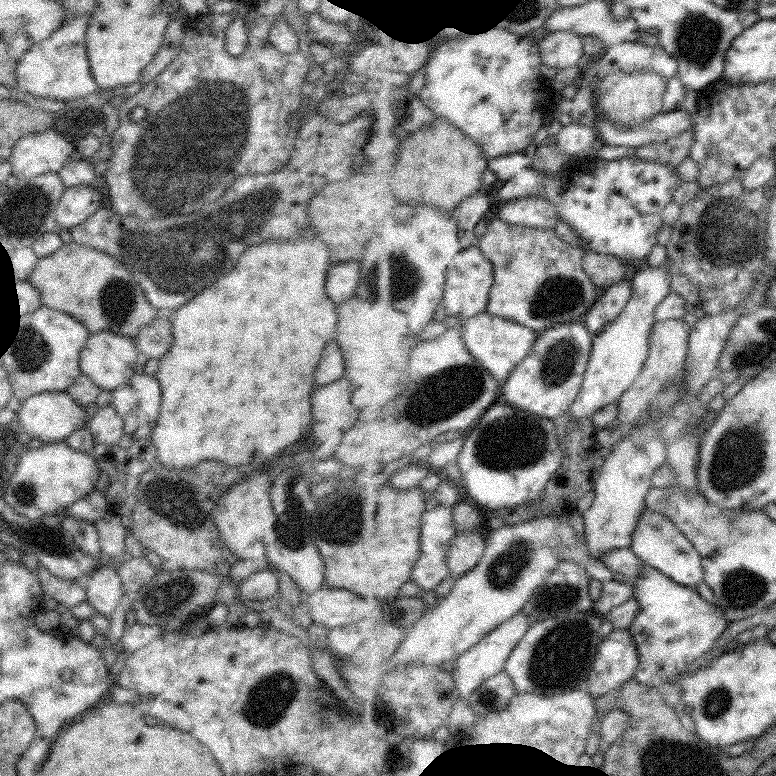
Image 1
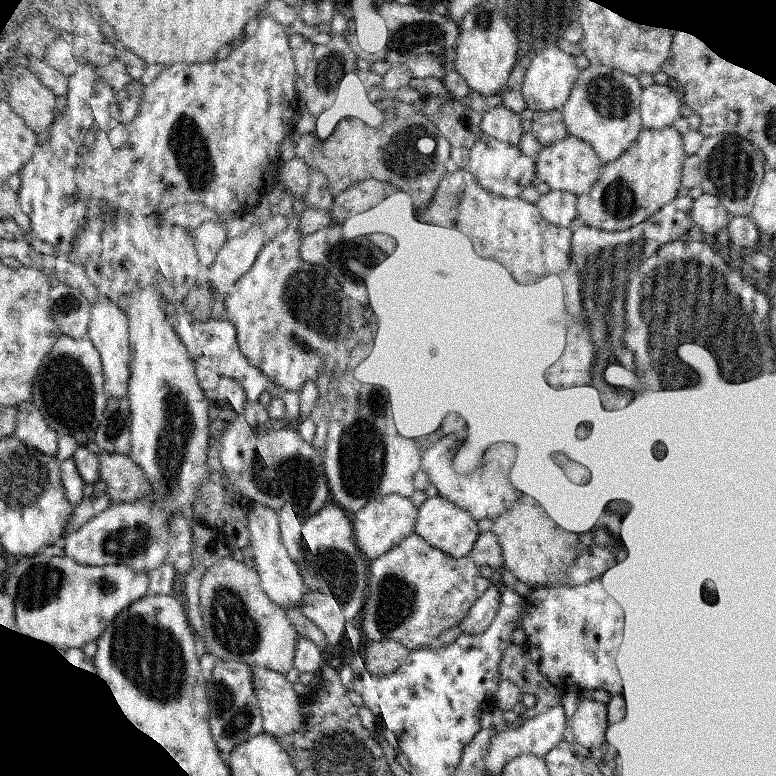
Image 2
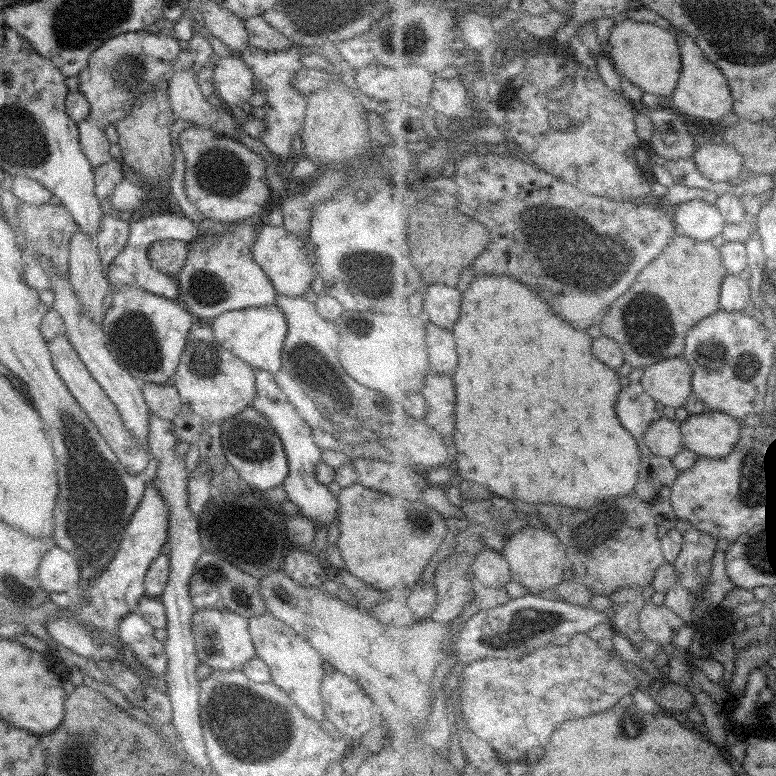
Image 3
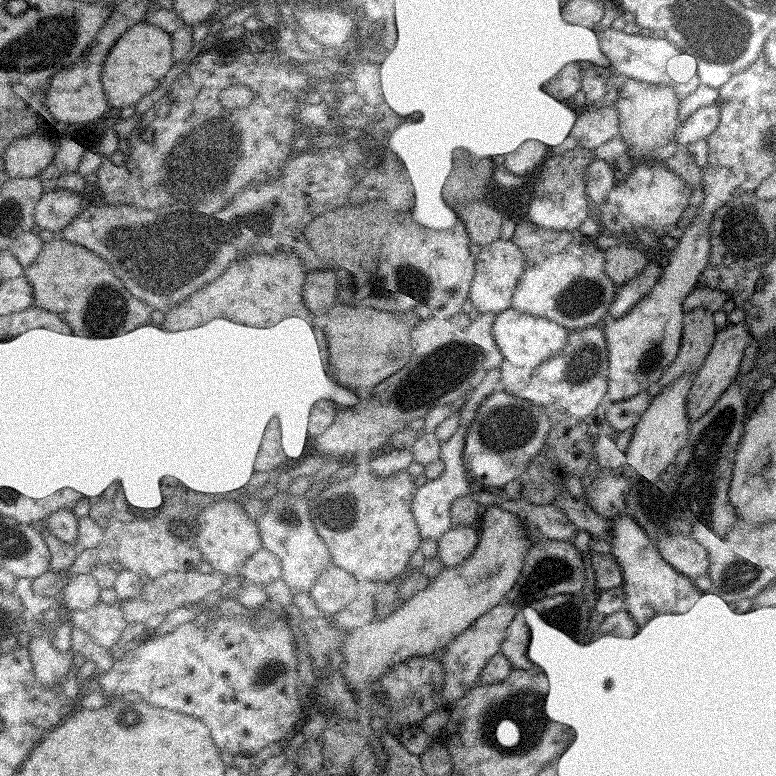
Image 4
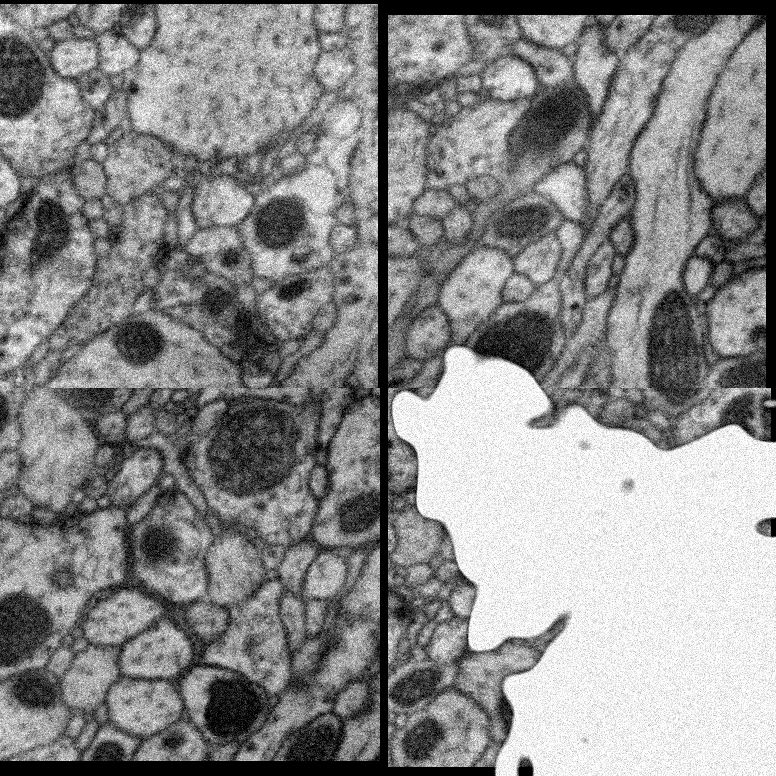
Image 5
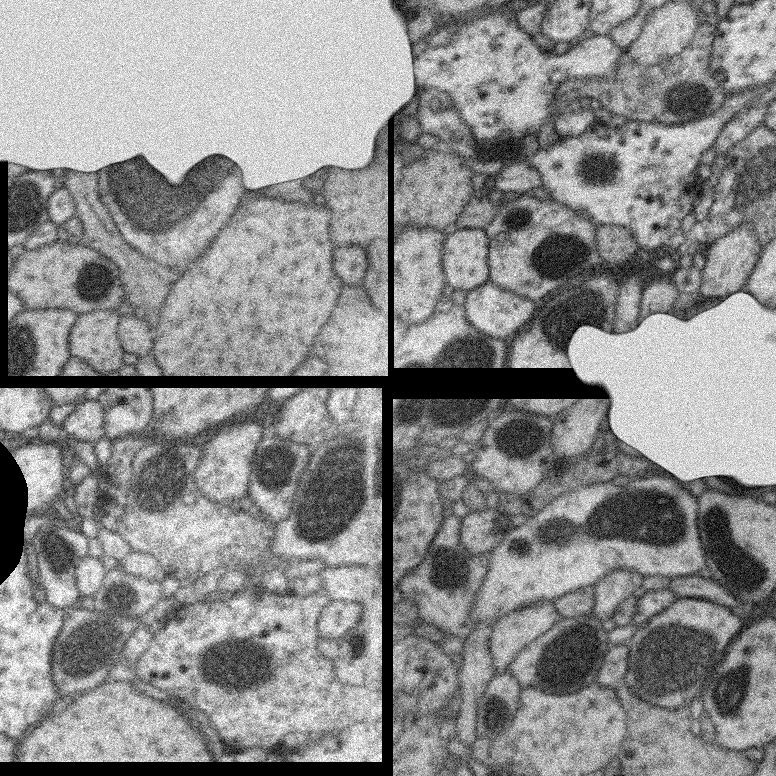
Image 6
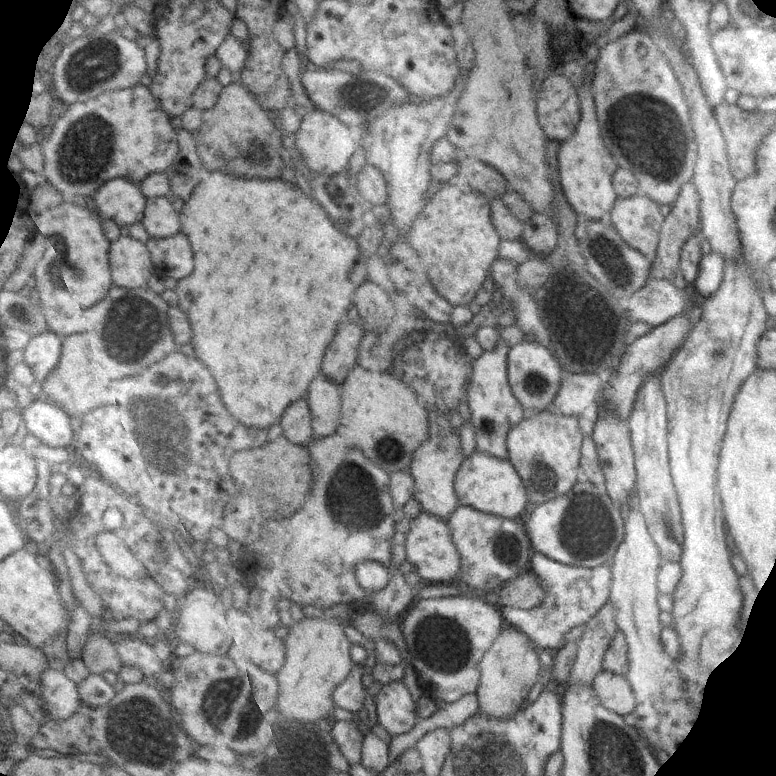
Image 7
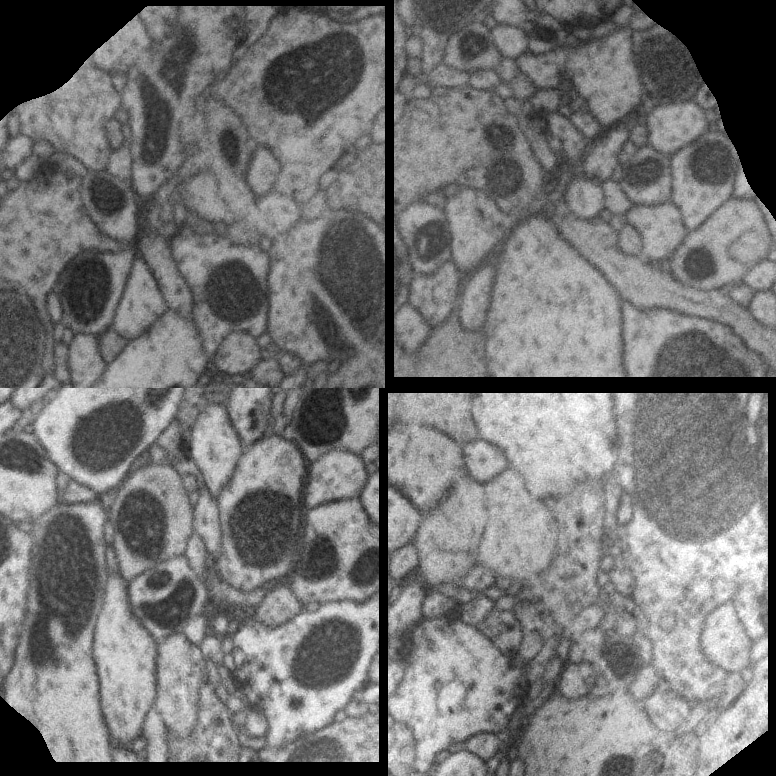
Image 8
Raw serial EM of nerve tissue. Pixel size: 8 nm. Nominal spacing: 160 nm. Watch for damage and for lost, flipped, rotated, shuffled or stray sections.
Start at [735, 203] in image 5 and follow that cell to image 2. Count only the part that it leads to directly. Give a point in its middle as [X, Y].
[169, 412]

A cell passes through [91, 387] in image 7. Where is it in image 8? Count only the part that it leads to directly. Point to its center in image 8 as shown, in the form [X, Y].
[726, 247]

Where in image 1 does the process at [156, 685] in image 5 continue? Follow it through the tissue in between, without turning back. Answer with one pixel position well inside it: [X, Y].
[499, 344]

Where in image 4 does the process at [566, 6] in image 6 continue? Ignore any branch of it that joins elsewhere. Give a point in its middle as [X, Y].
[561, 83]

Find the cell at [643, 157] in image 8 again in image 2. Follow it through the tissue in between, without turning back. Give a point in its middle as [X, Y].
[547, 126]

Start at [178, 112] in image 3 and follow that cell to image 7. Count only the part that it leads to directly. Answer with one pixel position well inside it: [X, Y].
[434, 746]

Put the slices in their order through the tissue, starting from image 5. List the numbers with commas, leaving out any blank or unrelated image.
5, 7, 3, 4, 1, 2, 6, 8

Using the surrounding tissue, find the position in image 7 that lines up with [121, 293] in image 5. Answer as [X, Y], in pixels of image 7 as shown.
[274, 7]

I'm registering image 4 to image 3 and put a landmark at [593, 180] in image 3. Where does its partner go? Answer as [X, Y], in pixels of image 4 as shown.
[196, 189]

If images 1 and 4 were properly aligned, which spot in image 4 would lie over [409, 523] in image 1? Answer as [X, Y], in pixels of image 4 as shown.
[403, 504]

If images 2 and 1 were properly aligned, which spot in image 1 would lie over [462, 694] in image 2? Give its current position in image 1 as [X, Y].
[593, 186]

